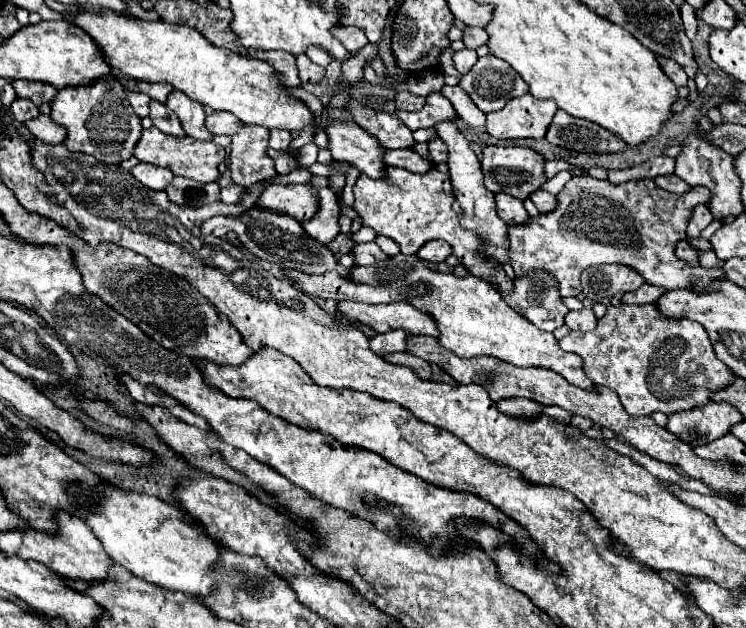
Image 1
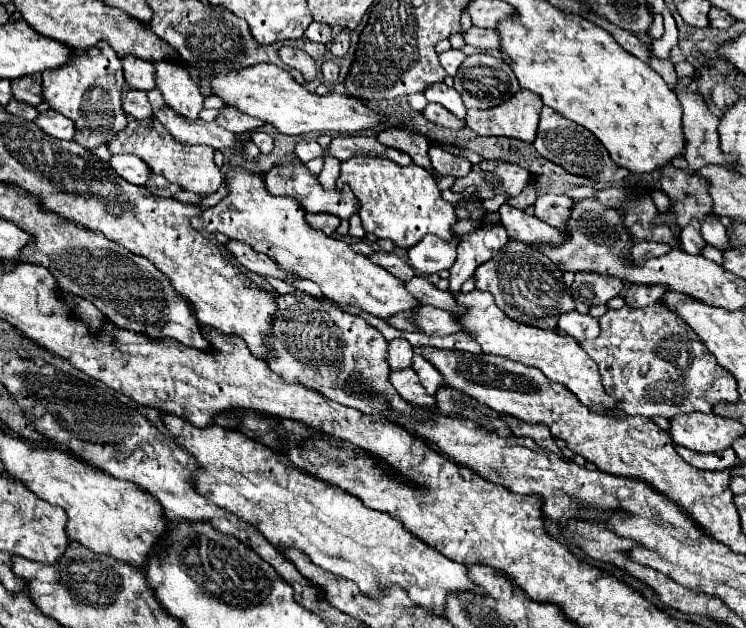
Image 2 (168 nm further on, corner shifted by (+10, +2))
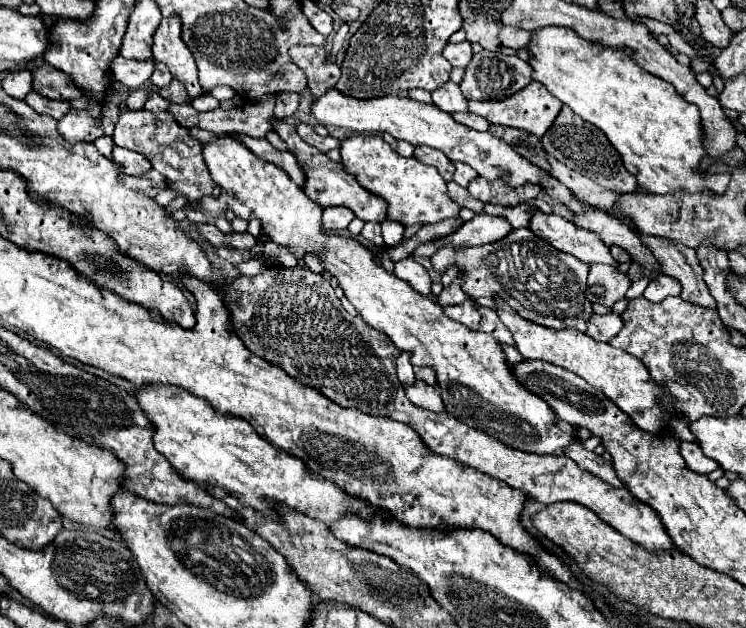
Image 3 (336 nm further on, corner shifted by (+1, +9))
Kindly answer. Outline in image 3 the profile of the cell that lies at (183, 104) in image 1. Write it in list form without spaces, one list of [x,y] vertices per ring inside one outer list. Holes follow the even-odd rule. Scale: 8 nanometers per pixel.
[[[179,16],[161,20],[153,36],[153,58],[167,64],[171,74],[187,86],[187,92],[191,94],[191,98],[201,96],[203,88],[199,86],[199,80],[197,80],[197,64],[187,44],[181,38]]]

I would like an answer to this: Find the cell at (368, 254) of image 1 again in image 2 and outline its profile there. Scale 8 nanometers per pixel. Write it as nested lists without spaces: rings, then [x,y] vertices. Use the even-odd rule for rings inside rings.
[[[374,251],[372,255],[368,255],[368,259],[372,259],[372,263],[384,267],[388,273],[392,273],[394,277],[398,277],[400,281],[408,281],[414,277],[414,269],[400,257],[396,257],[394,253],[386,253],[386,251]]]

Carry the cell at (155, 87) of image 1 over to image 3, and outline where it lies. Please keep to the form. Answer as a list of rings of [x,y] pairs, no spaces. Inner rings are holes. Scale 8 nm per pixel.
[[[117,56],[117,60],[113,60],[113,64],[109,66],[109,78],[129,90],[137,90],[151,78],[153,68],[155,68],[153,60],[137,62],[137,60],[127,60]]]

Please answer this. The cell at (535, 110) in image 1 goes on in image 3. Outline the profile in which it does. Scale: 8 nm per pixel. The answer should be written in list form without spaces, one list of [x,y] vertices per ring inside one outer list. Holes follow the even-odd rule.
[[[531,82],[529,86],[525,86],[521,92],[517,92],[515,96],[509,96],[505,100],[499,102],[477,102],[477,100],[467,100],[467,108],[469,112],[483,116],[485,120],[489,120],[491,124],[501,124],[501,126],[511,126],[511,128],[521,128],[525,132],[531,132],[535,136],[543,136],[549,126],[553,124],[553,120],[557,118],[559,110],[561,110],[561,100],[557,100],[555,96],[551,96],[547,92],[547,88],[541,82]]]

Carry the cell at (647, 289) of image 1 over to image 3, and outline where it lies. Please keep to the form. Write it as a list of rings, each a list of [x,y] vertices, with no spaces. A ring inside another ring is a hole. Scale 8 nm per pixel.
[[[659,274],[655,276],[649,286],[645,288],[643,296],[649,300],[649,302],[661,302],[665,300],[667,296],[679,296],[681,292],[681,284],[677,284],[677,280],[665,276],[665,274]]]

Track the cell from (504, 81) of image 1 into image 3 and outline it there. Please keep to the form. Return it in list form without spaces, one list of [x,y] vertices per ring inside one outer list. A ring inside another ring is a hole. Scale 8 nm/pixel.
[[[481,50],[479,54],[473,54],[473,60],[465,68],[465,78],[461,82],[461,92],[465,98],[471,100],[503,100],[519,92],[531,82],[531,66],[523,62],[519,56],[507,56],[501,52],[489,52]]]

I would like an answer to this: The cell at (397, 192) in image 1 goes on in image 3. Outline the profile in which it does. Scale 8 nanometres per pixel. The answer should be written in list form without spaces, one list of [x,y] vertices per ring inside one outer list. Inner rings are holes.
[[[351,134],[349,138],[345,138],[341,142],[341,164],[345,166],[345,172],[349,172],[351,176],[355,176],[355,180],[369,192],[377,194],[379,198],[383,198],[389,208],[387,208],[387,218],[401,222],[405,226],[413,226],[413,224],[433,224],[445,218],[457,218],[459,216],[459,204],[455,204],[449,194],[447,194],[447,182],[439,176],[439,172],[433,166],[425,166],[421,162],[417,162],[415,158],[401,158],[397,156],[397,152],[377,134]]]

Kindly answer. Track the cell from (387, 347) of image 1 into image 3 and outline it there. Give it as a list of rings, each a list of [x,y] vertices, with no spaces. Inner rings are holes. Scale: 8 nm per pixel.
[[[403,352],[397,358],[397,378],[401,384],[415,384],[415,374],[413,374],[413,364],[409,362],[409,354]]]

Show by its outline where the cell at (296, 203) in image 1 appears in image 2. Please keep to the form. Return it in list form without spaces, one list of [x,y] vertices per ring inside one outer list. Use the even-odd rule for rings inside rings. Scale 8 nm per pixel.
[[[296,161],[294,165],[280,165],[280,167],[272,167],[266,177],[264,177],[264,183],[266,183],[266,191],[272,193],[272,195],[286,195],[286,197],[292,197],[296,199],[306,213],[330,213],[330,215],[336,215],[340,219],[350,219],[350,215],[354,215],[358,211],[358,203],[356,203],[356,197],[352,195],[352,191],[324,191],[320,187],[320,183],[316,181],[316,175],[308,173],[308,169],[304,167],[302,161]]]

